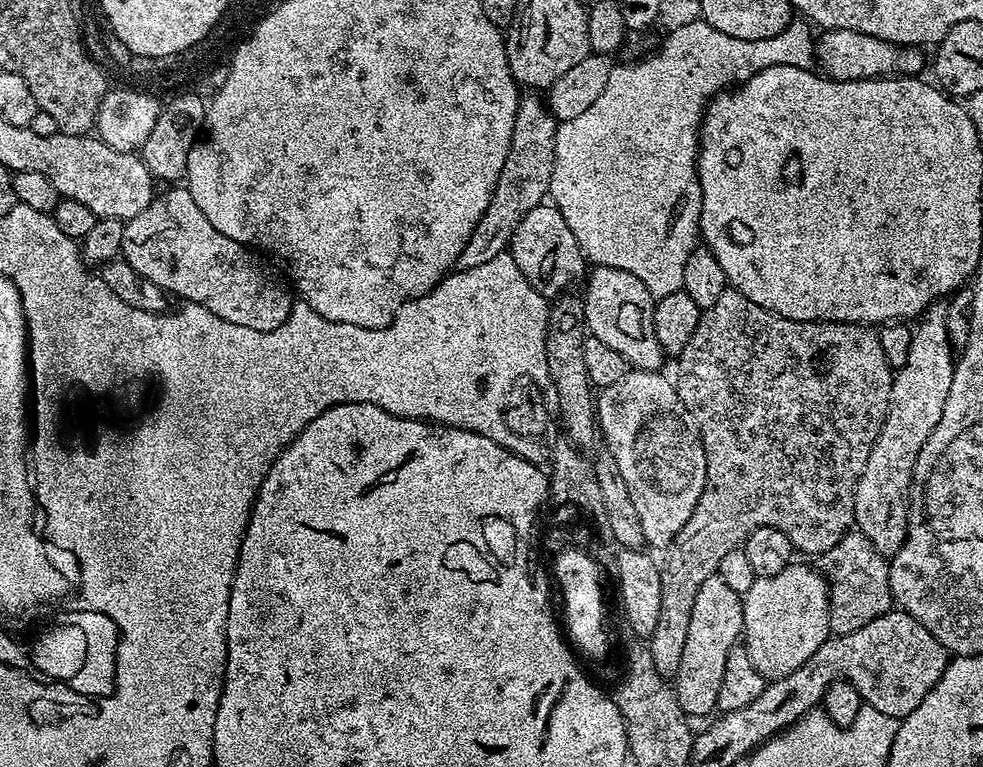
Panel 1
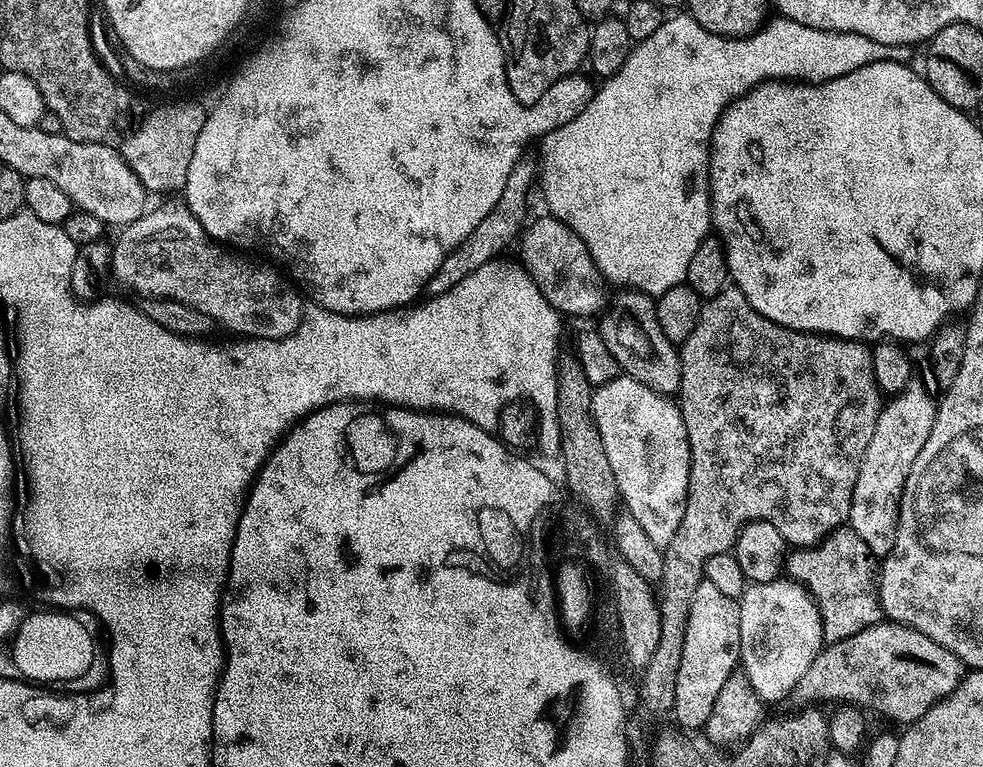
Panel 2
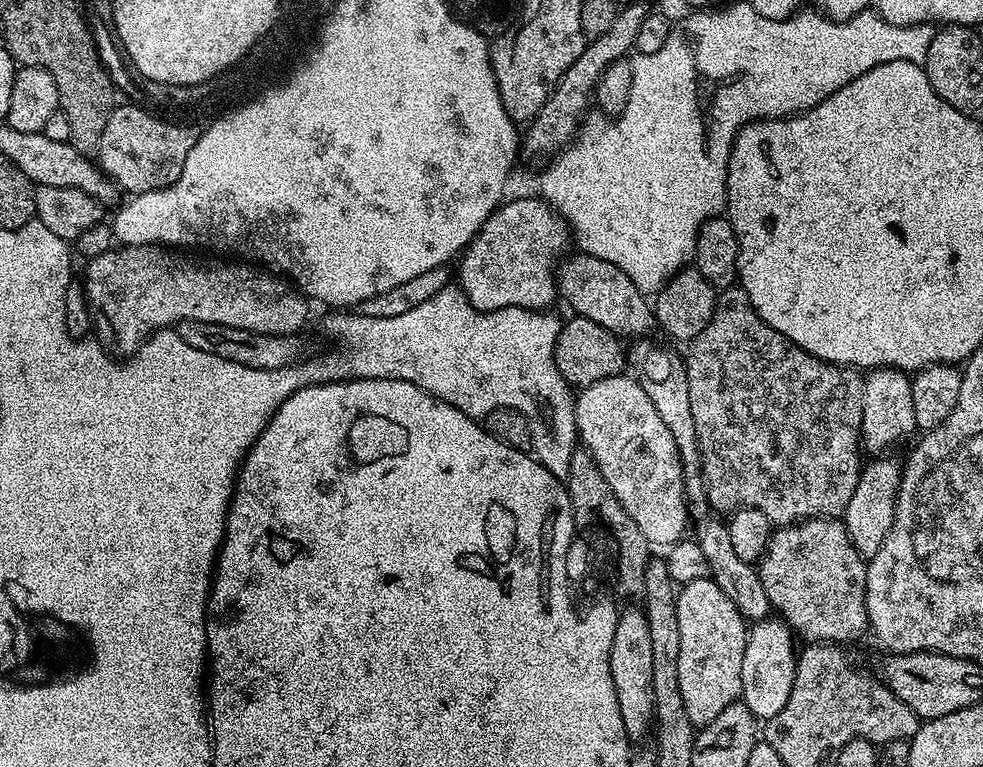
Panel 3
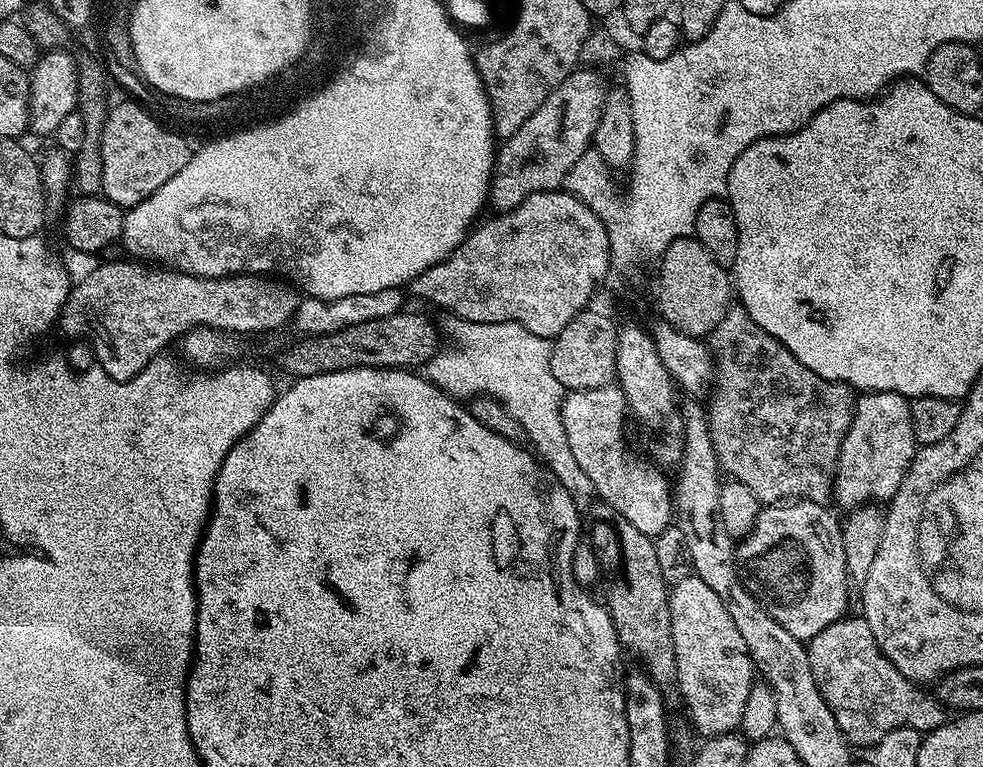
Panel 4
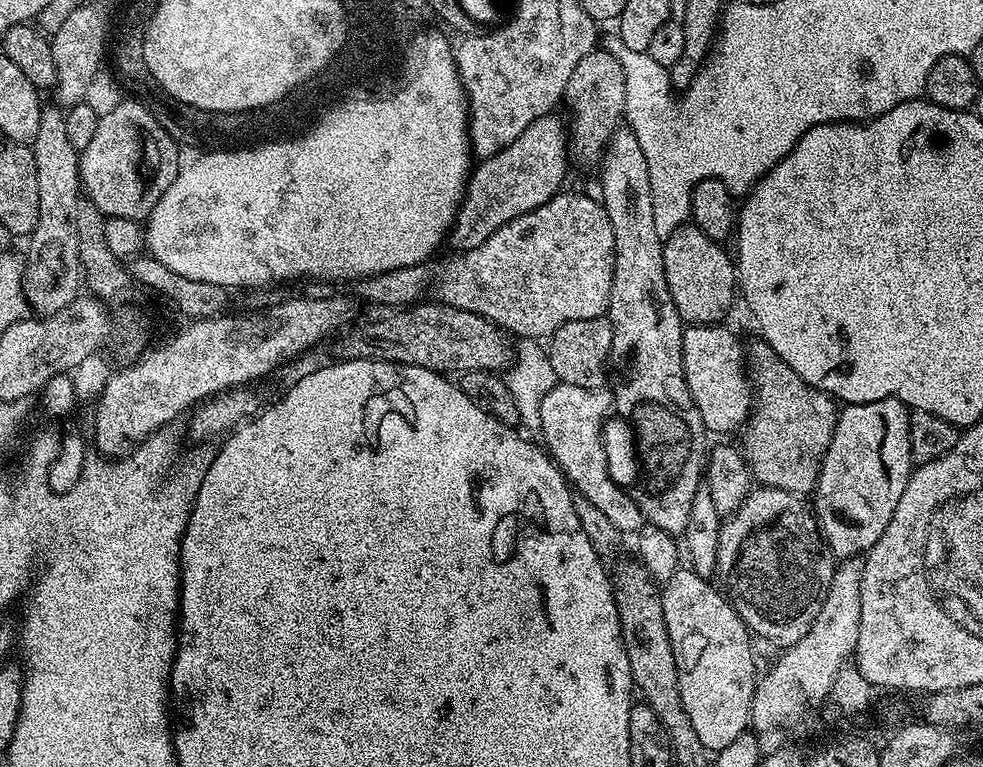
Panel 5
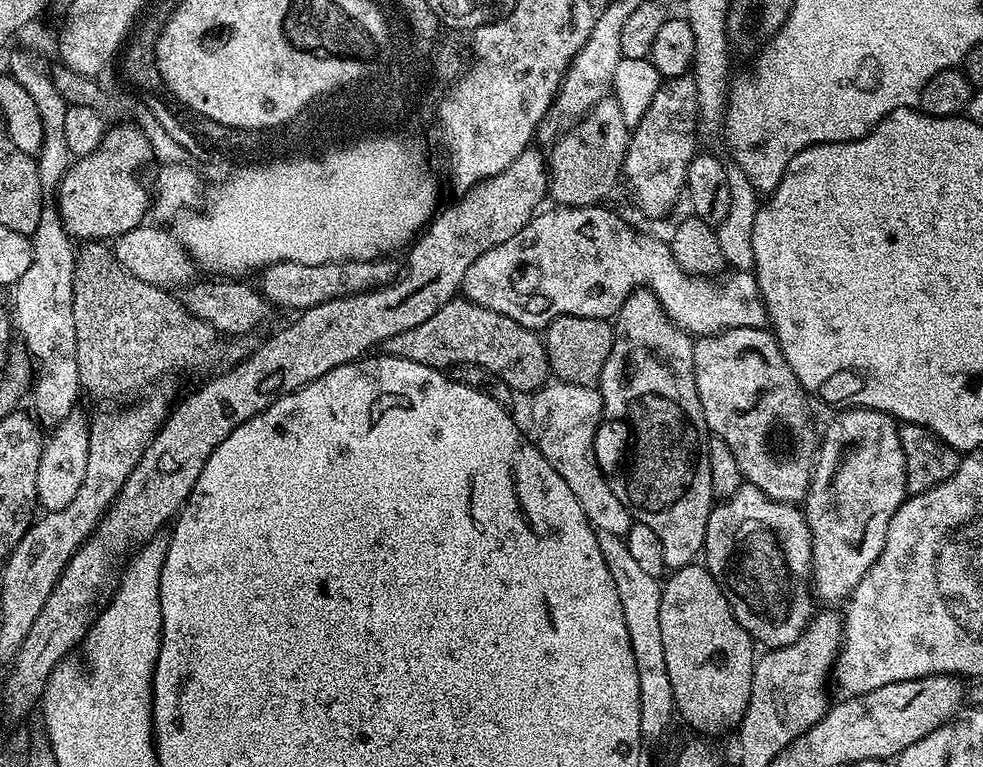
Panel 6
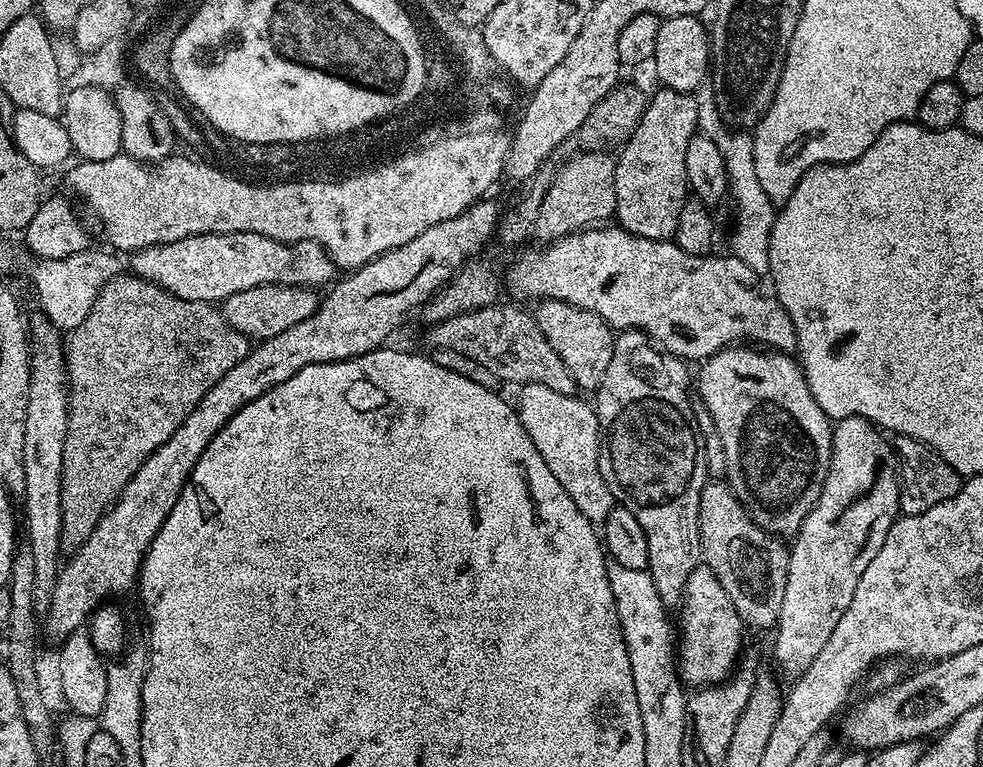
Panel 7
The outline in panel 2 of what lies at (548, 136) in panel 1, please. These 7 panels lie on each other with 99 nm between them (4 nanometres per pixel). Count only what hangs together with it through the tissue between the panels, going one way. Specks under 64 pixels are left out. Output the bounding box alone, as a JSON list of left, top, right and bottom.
[426,166,534,297]

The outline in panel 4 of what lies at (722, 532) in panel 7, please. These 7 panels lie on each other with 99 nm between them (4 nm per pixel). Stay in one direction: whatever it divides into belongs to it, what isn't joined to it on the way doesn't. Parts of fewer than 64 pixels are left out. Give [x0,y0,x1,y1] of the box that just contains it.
[736,500,850,642]

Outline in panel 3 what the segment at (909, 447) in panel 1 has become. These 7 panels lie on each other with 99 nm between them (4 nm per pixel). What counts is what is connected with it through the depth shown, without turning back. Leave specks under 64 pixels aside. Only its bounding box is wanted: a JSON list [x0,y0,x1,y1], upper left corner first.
[842,454,902,558]

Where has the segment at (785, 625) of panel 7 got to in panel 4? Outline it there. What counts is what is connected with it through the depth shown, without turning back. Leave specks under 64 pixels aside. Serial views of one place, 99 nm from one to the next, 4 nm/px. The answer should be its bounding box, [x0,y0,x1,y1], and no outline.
[835,392,917,510]

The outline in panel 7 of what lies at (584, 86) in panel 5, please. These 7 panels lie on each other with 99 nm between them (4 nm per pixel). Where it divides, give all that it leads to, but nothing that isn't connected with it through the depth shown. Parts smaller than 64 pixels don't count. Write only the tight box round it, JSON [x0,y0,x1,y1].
[535,150,616,242]

